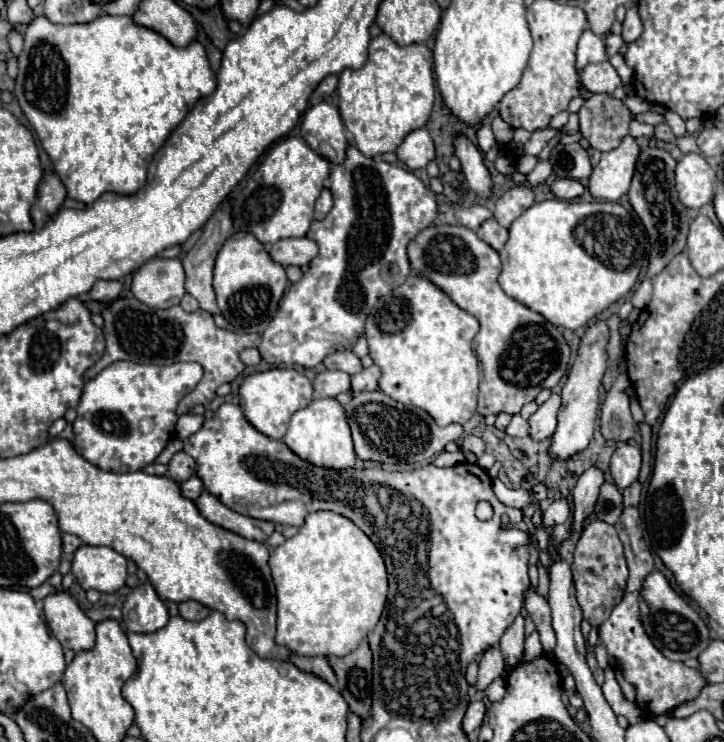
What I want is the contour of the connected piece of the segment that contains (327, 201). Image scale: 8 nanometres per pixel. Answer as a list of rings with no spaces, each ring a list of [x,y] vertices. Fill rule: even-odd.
[[[322,190],[322,194],[320,194],[320,198],[316,200],[316,210],[314,210],[314,220],[320,220],[320,218],[324,218],[328,212],[332,210],[332,194],[330,194],[330,190]]]

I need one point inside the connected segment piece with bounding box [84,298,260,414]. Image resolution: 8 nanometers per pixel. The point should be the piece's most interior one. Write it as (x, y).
(132, 331)

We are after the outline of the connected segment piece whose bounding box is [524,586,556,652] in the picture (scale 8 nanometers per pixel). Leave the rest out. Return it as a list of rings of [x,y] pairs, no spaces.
[[[530,586],[524,592],[524,608],[530,614],[530,618],[534,620],[536,630],[540,632],[540,642],[542,642],[544,652],[552,652],[556,646],[556,636],[554,636],[552,624],[550,624],[550,606],[548,606],[546,598],[536,592],[534,586]]]

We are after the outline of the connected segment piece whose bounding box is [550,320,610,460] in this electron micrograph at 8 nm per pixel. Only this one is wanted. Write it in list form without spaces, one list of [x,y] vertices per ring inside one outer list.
[[[596,320],[592,326],[586,328],[584,336],[580,338],[578,344],[578,352],[576,352],[576,360],[568,372],[568,380],[562,388],[562,408],[558,414],[558,428],[552,434],[552,446],[550,452],[556,458],[570,458],[572,454],[584,450],[588,446],[588,442],[592,440],[594,434],[594,426],[596,426],[596,416],[598,416],[598,390],[602,384],[602,376],[608,370],[608,346],[610,340],[610,330],[606,320]]]

